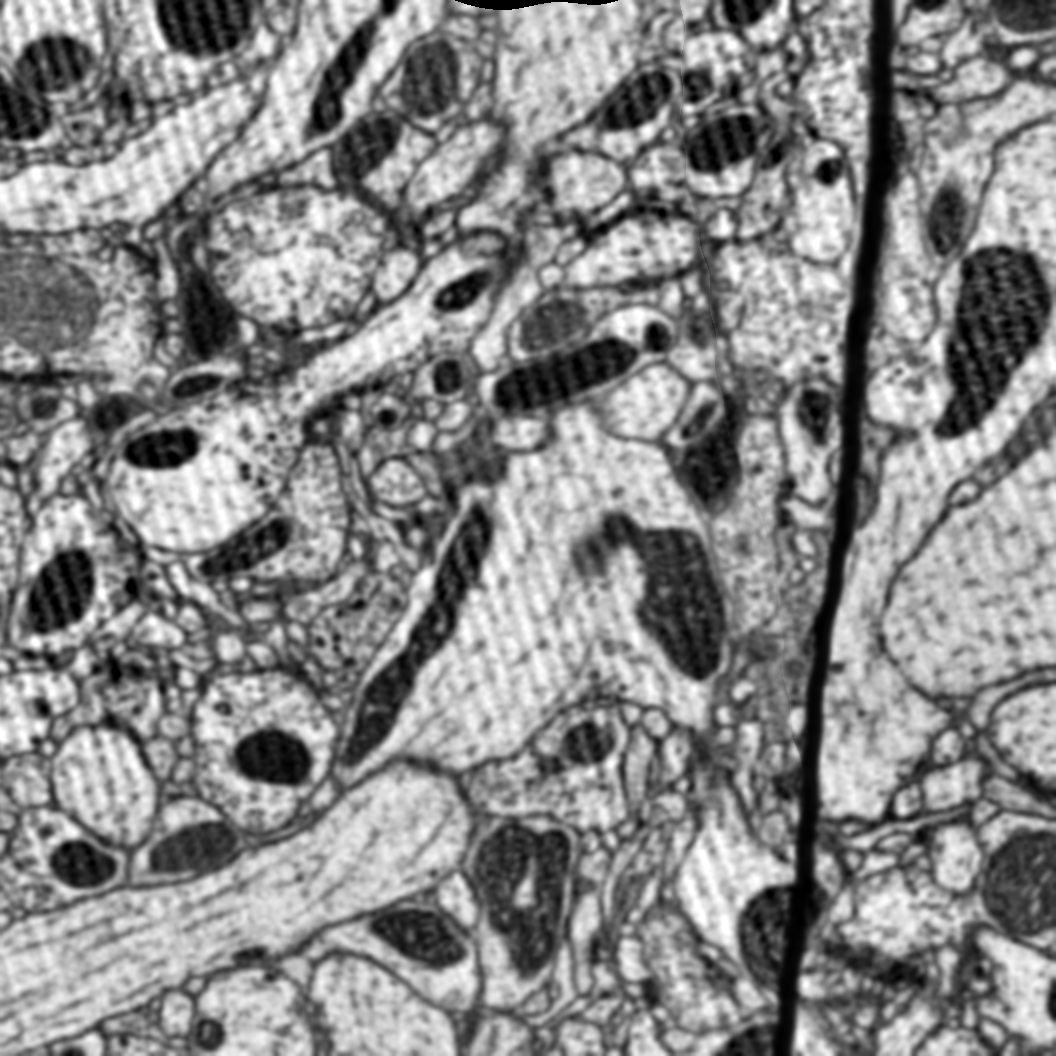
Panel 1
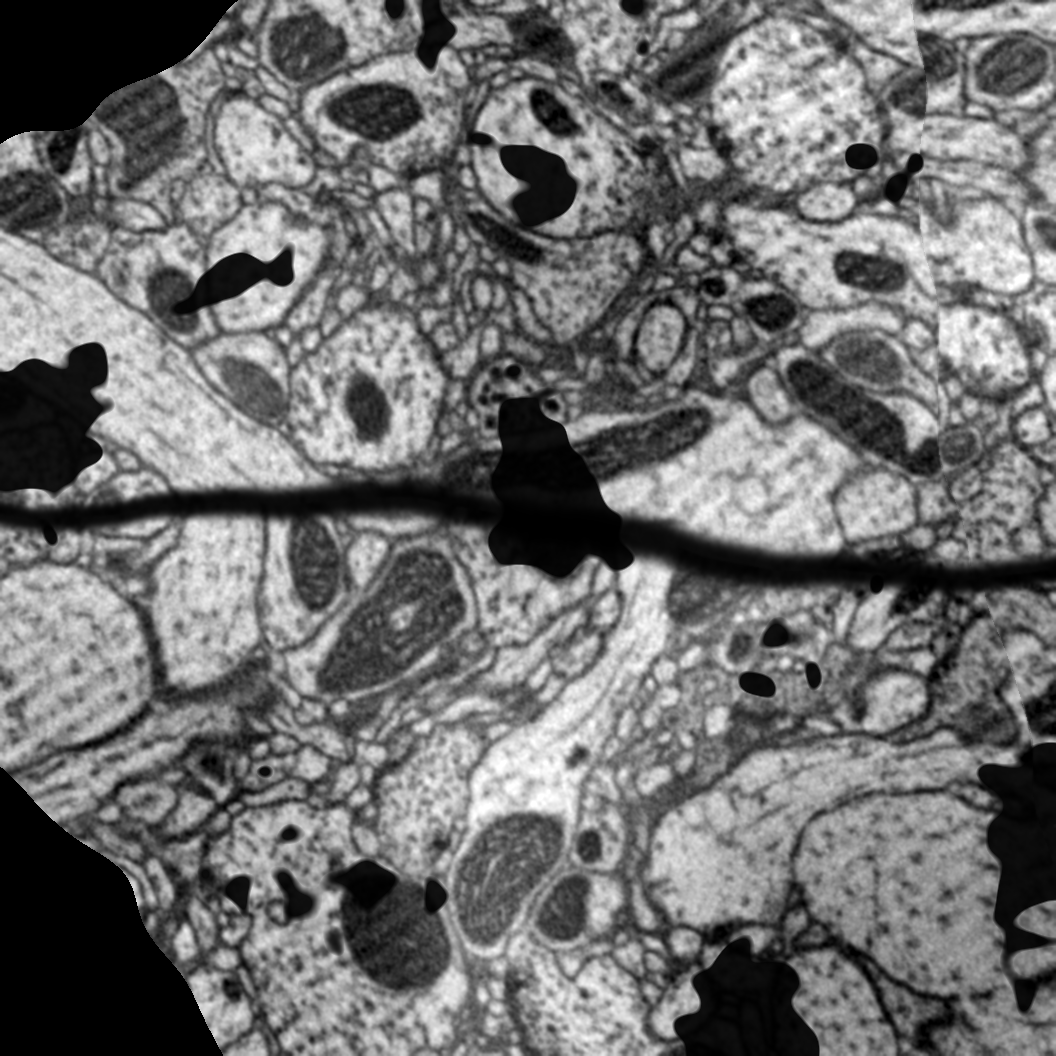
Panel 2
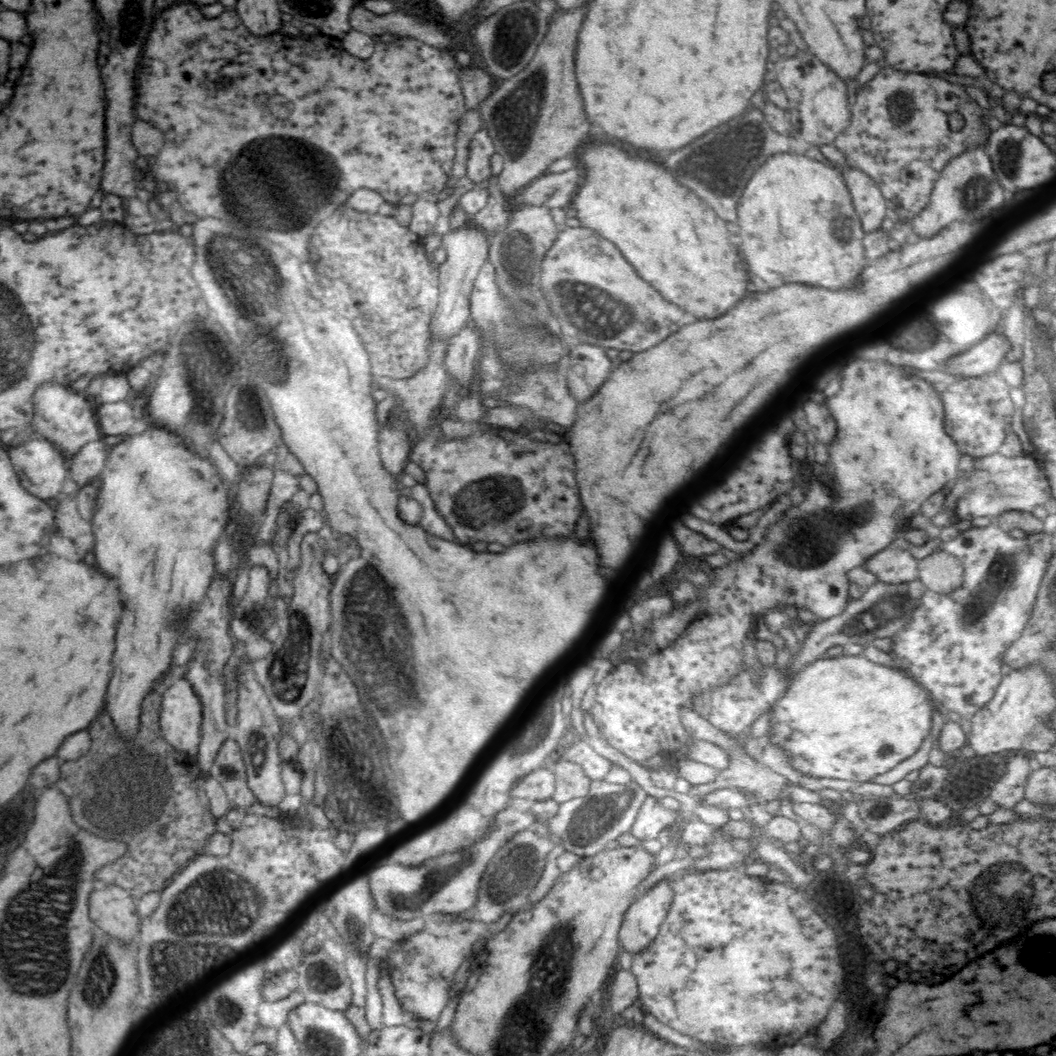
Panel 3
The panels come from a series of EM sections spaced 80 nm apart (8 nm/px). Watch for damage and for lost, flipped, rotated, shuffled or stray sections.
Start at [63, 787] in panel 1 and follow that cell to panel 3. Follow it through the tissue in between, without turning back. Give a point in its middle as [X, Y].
[895, 445]

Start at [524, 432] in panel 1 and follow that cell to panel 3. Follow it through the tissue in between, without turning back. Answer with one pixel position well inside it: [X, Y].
[541, 785]

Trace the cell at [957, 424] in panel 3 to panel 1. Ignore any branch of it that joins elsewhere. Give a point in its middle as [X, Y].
[26, 778]

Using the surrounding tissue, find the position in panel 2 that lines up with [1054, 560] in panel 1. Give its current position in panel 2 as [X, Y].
[967, 906]

